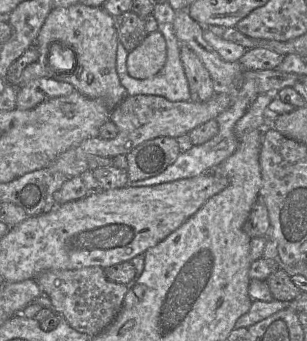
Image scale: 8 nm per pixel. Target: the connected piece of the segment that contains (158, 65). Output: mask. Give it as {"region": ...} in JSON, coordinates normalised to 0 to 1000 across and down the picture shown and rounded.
{"region":[[[515,88],[485,97],[472,117],[414,164],[410,191],[423,223],[489,232],[511,220],[544,176],[544,132]]]}

